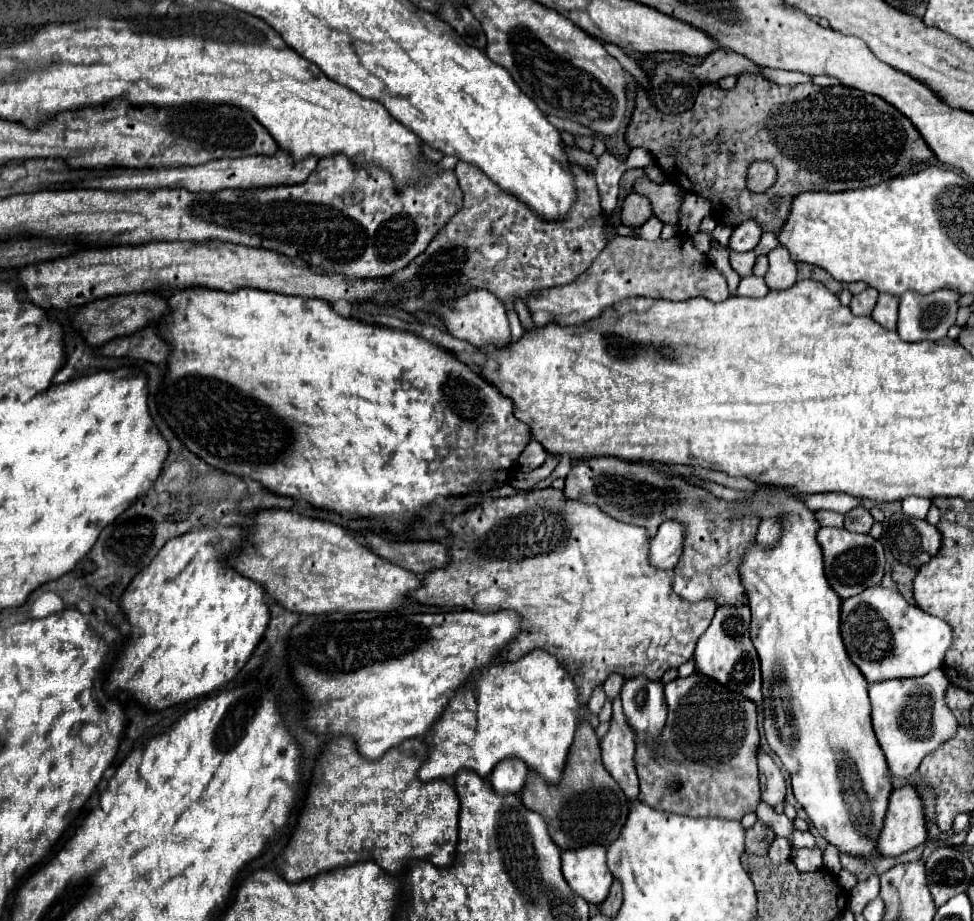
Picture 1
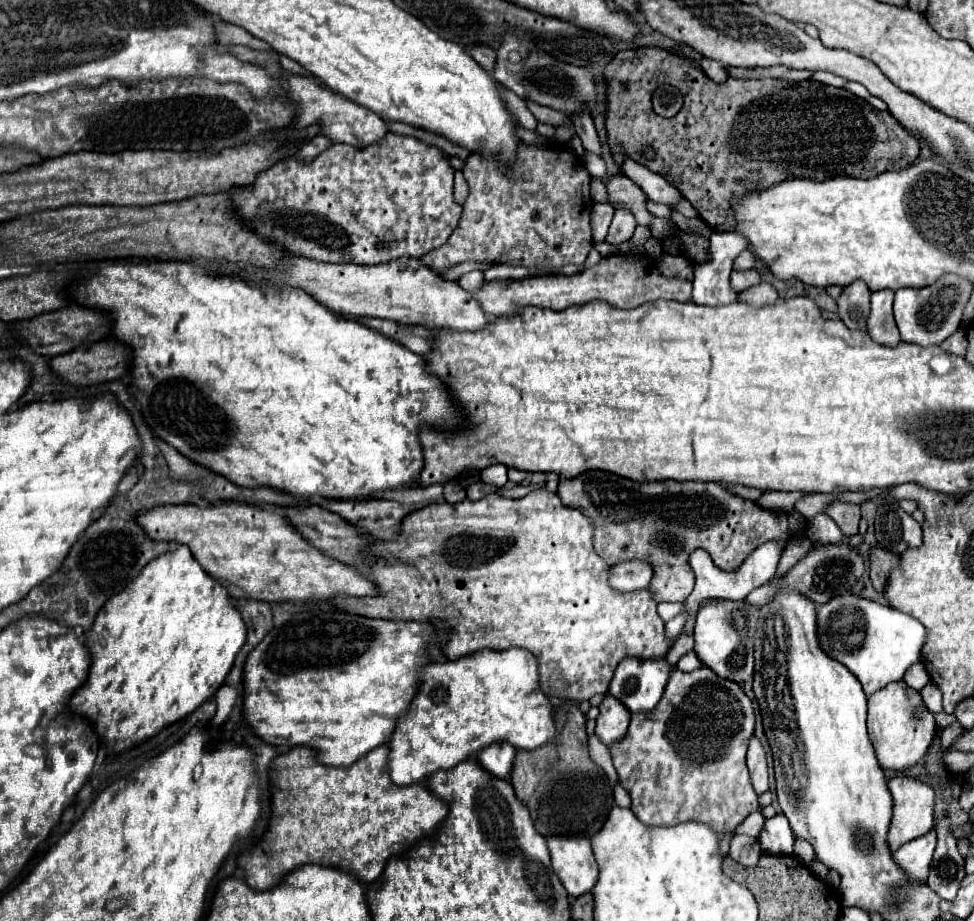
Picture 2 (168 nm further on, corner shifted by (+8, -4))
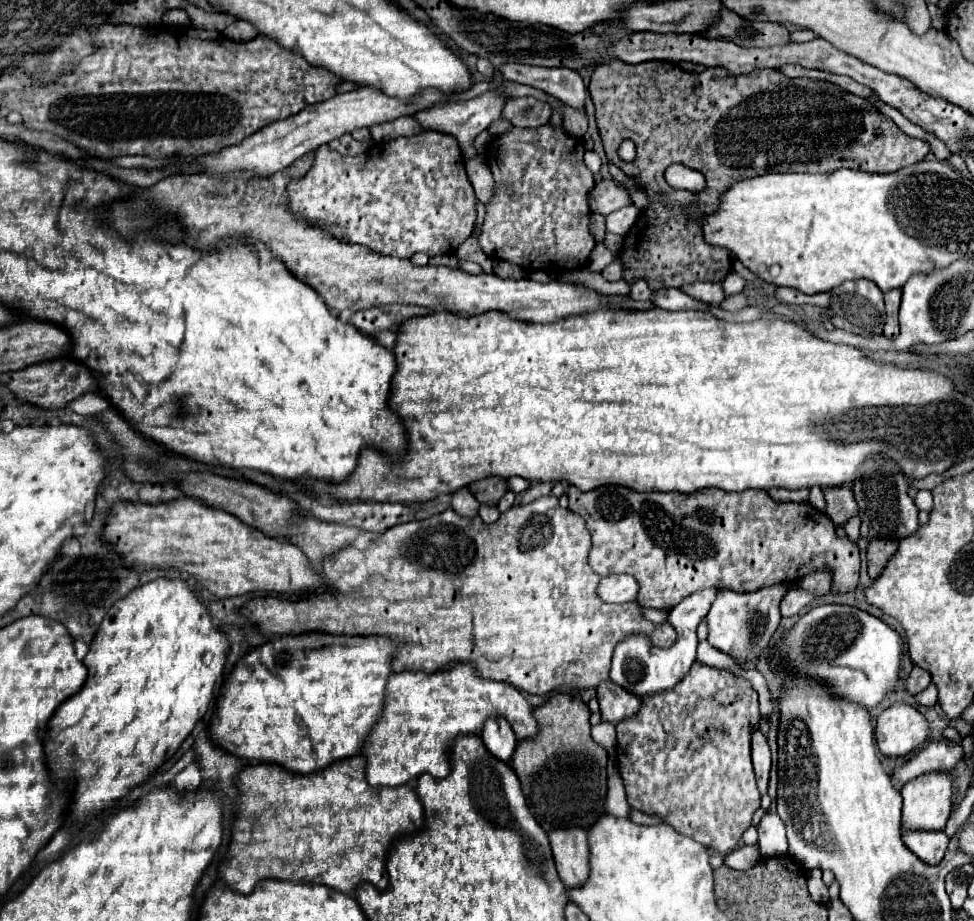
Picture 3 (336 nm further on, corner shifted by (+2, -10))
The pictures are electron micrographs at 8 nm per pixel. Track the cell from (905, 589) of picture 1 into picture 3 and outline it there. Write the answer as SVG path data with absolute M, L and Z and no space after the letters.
M872 540L868 544L868 574L872 580L876 580L884 572L888 560L896 554L896 550L898 550L898 542L892 540L888 542Z

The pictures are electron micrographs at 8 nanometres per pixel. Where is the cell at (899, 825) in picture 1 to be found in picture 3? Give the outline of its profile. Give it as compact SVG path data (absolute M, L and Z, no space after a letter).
M944 772L922 774L902 786L902 830L944 830L952 812L952 782Z

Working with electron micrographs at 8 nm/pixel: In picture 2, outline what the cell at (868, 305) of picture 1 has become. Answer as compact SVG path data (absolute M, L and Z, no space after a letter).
M862 280L842 288L838 302L840 320L852 330L866 330L866 318L870 316L870 290Z

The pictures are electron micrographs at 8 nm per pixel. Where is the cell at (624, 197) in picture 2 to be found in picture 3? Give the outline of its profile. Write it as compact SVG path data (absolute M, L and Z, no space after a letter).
M602 180L600 184L596 184L590 190L588 202L590 202L592 212L598 212L602 216L608 216L614 210L620 210L624 206L630 206L632 204L632 196L618 182L614 182L614 180Z

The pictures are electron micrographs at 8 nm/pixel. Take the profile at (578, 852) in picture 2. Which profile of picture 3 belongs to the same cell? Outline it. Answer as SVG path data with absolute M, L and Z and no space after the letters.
M582 828L550 832L550 846L556 870L566 888L580 888L590 876L588 836Z

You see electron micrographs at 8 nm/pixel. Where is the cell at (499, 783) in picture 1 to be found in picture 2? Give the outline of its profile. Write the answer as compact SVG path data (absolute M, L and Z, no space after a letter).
M492 742L484 750L480 750L478 760L490 774L498 778L506 778L512 770L514 756L516 756L516 750L512 748L510 742Z

